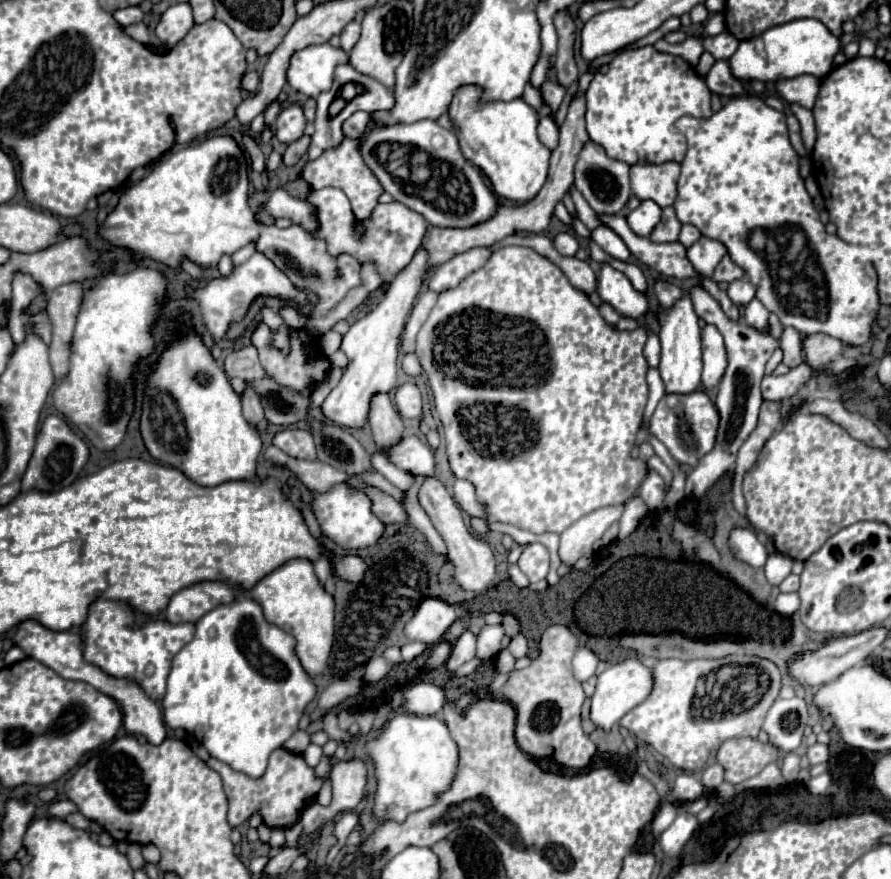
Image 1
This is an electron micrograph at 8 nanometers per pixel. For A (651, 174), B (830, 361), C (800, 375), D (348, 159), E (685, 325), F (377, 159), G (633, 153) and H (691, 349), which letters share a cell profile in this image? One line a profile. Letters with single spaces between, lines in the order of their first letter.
A
B
C
D
E H
F
G

